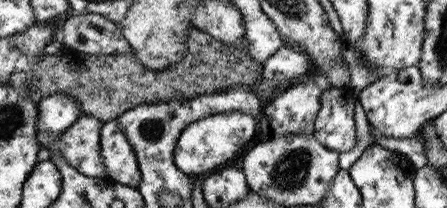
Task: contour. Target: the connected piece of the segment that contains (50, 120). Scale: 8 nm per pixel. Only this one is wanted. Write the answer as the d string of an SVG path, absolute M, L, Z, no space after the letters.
M66 93L43 97L39 105L39 133L59 137L83 115L78 101Z

